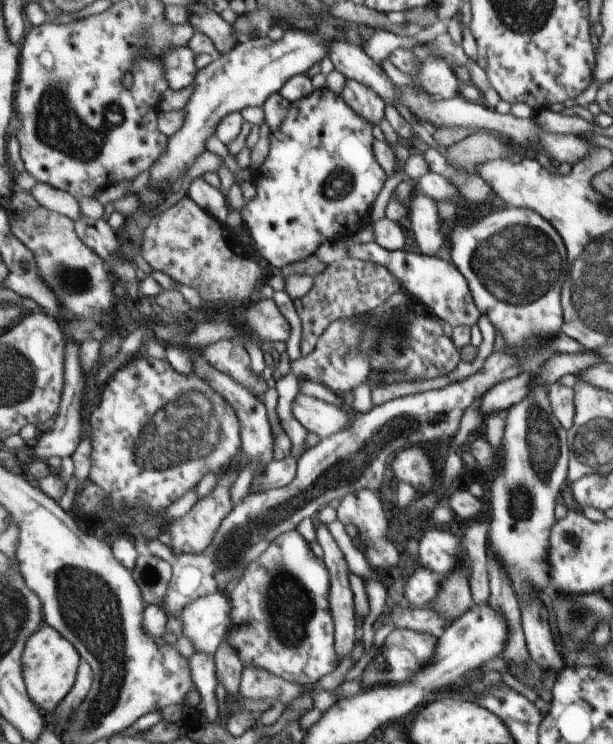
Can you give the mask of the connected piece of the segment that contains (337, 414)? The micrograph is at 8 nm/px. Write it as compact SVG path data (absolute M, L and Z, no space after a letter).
M299 393L291 407L295 420L320 440L337 434L349 426L347 413L340 405L323 402L318 398Z

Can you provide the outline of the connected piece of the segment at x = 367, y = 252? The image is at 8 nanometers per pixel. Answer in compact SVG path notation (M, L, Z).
M375 241L368 244L350 244L348 255L354 256L354 259L362 258L362 261L381 265L397 279L404 292L410 294L416 302L422 302L430 315L446 322L450 329L458 326L471 328L478 323L481 312L473 302L468 280L457 270L457 267L453 266L452 262L444 262L436 256L414 254L405 249L388 251Z

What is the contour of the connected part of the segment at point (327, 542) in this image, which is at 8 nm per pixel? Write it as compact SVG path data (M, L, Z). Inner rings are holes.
M317 522L315 530L316 541L324 551L326 567L332 576L329 610L332 612L333 626L337 628L337 652L346 662L355 644L356 624L353 593L349 584L350 570L327 526Z

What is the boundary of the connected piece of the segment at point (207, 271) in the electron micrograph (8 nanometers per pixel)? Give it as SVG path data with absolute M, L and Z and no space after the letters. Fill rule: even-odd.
M186 196L165 213L155 215L151 226L145 231L143 256L153 269L168 274L174 281L197 289L204 302L216 300L242 300L243 303L255 299L258 291L266 284L264 266L250 257L246 251L232 248L227 236L228 228L219 219L201 208L191 197Z

